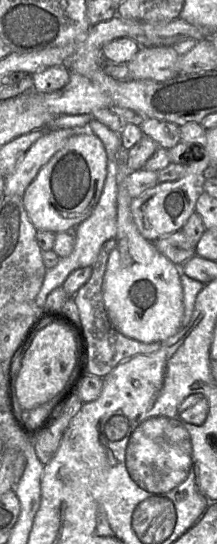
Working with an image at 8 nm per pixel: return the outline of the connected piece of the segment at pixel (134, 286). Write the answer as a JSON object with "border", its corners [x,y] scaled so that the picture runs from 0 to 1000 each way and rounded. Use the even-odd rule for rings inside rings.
{"border":[[[585,327],[553,331],[539,357],[539,450],[507,465],[470,522],[479,563],[521,601],[562,616],[659,631],[756,629],[839,603],[848,544],[829,491],[747,469],[714,449],[673,441],[636,425],[608,393],[599,362],[581,346]]]}

